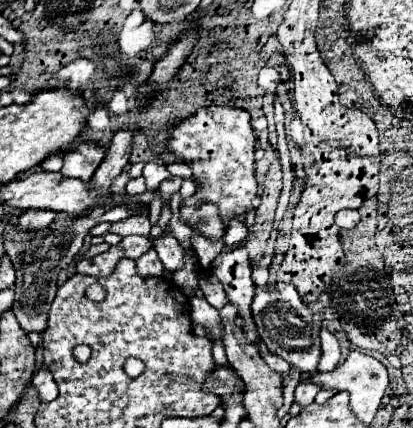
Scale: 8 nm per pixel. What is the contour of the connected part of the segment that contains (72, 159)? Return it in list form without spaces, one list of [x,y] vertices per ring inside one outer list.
[[[84,142],[76,150],[66,152],[64,168],[60,172],[64,176],[76,176],[76,178],[88,182],[92,178],[92,174],[96,172],[96,168],[100,166],[100,162],[104,160],[104,154],[106,154],[106,150],[100,144]]]

